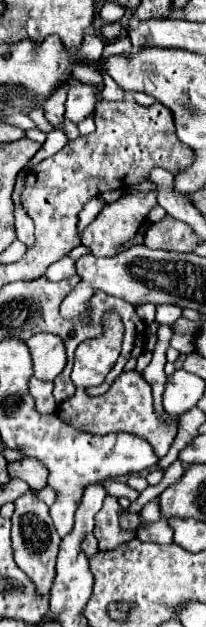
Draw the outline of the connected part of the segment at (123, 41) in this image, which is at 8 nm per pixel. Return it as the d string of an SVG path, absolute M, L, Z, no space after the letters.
M124 36L124 38L118 38L116 42L108 44L108 46L104 48L102 58L110 58L110 56L128 56L128 54L132 54L132 44L128 42L128 36Z

